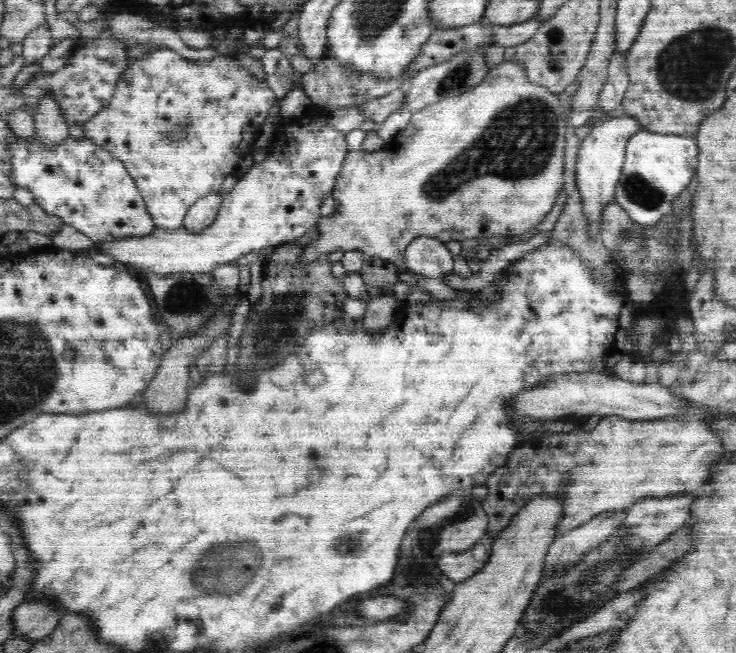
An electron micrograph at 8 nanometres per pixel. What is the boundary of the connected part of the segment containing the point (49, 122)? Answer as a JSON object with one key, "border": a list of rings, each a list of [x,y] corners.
{"border":[[[52,97],[42,98],[36,113],[34,136],[45,146],[58,146],[65,138],[70,137],[68,128],[68,121],[60,114],[60,105]]]}

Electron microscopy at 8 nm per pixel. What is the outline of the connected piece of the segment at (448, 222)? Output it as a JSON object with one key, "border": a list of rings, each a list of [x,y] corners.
{"border":[[[512,58],[490,68],[485,80],[472,90],[414,112],[408,126],[391,140],[388,150],[348,152],[332,192],[338,208],[318,220],[320,238],[308,250],[304,248],[296,261],[305,265],[336,250],[356,250],[396,263],[404,258],[408,244],[422,236],[447,243],[466,238],[517,236],[536,228],[564,188],[568,115],[563,103],[558,93],[526,81],[524,65]]]}

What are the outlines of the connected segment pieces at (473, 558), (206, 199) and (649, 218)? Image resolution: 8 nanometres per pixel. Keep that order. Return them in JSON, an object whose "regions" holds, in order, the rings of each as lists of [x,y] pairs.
{"regions":[[[[486,531],[482,538],[468,550],[447,553],[438,558],[437,566],[448,578],[460,583],[484,568],[487,560],[490,559],[493,542],[491,534],[487,534]]],[[[208,193],[199,198],[188,210],[183,227],[191,233],[207,229],[218,216],[223,197],[219,193]]],[[[640,129],[627,140],[623,171],[615,186],[615,200],[627,211],[632,222],[658,226],[664,216],[672,214],[674,200],[688,188],[696,174],[696,142],[680,134],[658,134]]]]}

